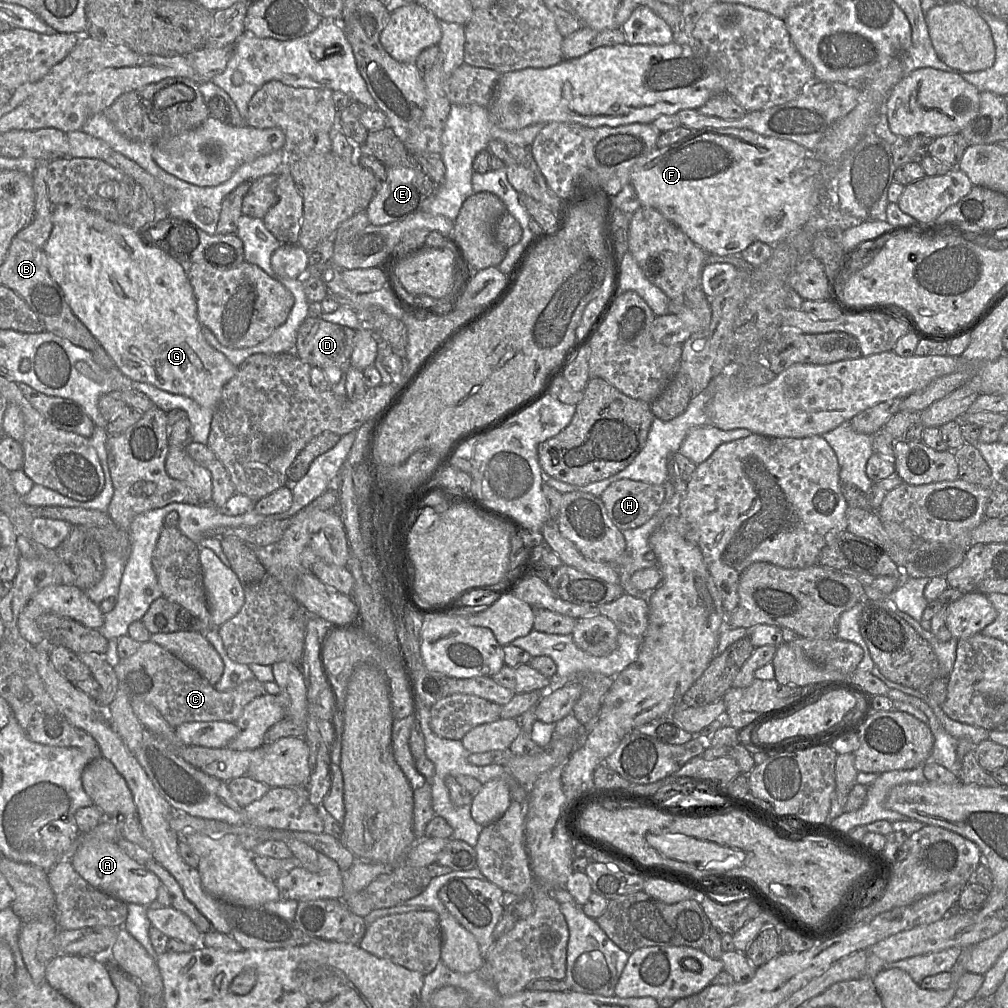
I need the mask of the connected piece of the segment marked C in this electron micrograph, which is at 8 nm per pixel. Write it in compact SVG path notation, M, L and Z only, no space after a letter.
M152 641L141 643L136 653L120 659L114 672L118 688L125 692L129 701L138 700L153 705L173 728L196 721L236 722L249 702L265 694L265 684L256 677L220 692L198 671Z

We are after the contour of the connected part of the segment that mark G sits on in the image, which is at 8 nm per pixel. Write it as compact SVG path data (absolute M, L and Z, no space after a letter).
M52 206L53 229L42 248L48 271L61 287L72 312L98 340L120 371L134 381L187 396L203 407L215 409L224 385L237 366L212 347L202 333L197 301L186 271L166 252L147 245L140 231L109 221L85 208Z

